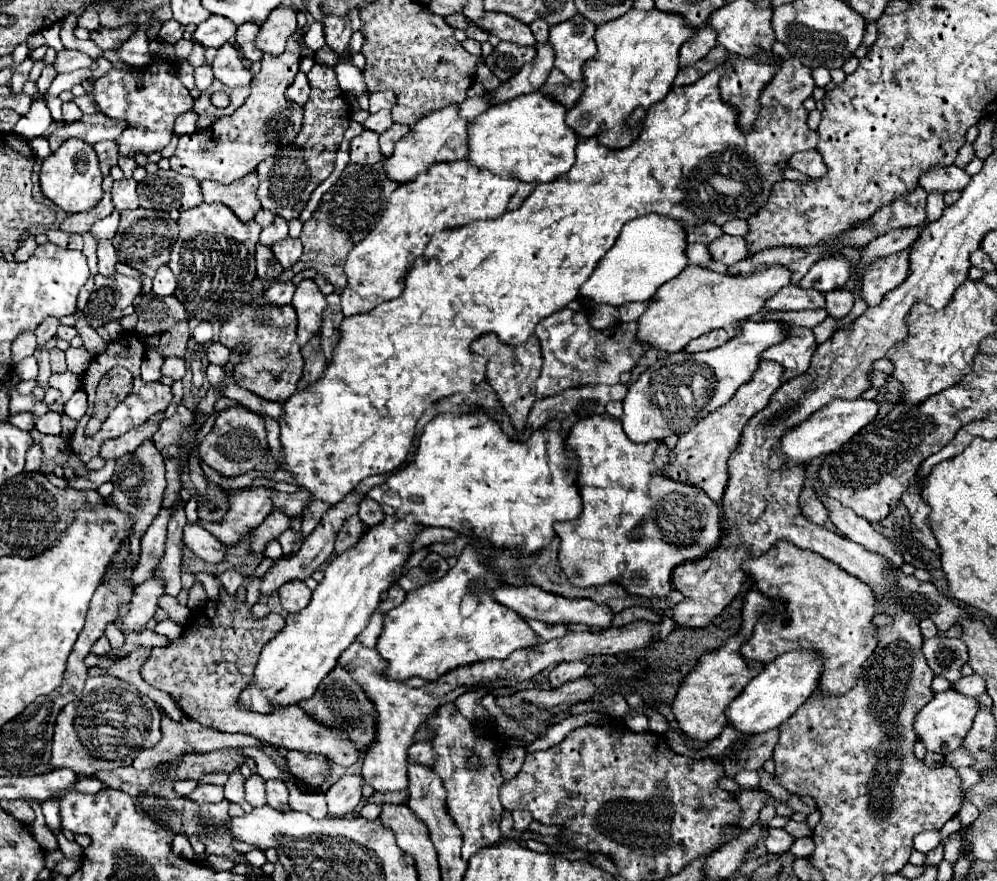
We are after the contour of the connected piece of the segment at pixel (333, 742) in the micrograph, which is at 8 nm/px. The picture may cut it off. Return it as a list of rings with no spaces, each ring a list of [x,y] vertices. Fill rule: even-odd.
[[[221,588],[215,600],[207,600],[191,610],[189,624],[183,626],[177,640],[151,650],[147,662],[141,666],[141,676],[157,690],[167,692],[187,718],[197,720],[203,726],[223,732],[251,734],[287,750],[323,754],[335,764],[351,766],[357,762],[361,750],[339,730],[331,730],[329,726],[313,720],[313,716],[299,706],[277,708],[273,714],[257,714],[237,706],[241,692],[253,678],[261,648],[283,630],[283,624],[285,618],[279,614],[269,614],[265,618],[253,616],[251,606]]]

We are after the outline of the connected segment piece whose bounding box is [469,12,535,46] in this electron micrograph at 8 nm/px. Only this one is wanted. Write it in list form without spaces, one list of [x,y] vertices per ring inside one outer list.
[[[485,12],[481,20],[471,20],[469,24],[479,26],[483,30],[487,30],[489,34],[497,36],[499,40],[507,40],[507,42],[517,42],[517,44],[535,44],[535,38],[531,34],[531,28],[527,24],[521,24],[519,20],[515,20],[509,14],[501,14],[501,12]]]

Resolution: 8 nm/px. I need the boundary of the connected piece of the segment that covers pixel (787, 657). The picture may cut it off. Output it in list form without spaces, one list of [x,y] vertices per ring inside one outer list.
[[[787,652],[775,658],[771,664],[763,668],[759,676],[755,676],[745,690],[735,698],[727,714],[727,724],[733,726],[741,734],[761,734],[771,728],[777,728],[789,716],[797,712],[797,708],[813,694],[817,680],[821,676],[821,658],[815,652]]]

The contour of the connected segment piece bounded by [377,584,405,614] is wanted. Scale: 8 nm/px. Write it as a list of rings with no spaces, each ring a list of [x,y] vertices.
[[[393,584],[389,590],[387,590],[387,598],[377,606],[377,612],[389,612],[391,608],[399,606],[401,602],[405,600],[405,590],[399,586],[399,584]]]

